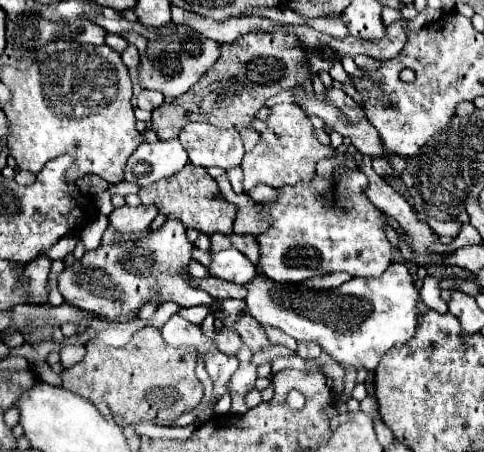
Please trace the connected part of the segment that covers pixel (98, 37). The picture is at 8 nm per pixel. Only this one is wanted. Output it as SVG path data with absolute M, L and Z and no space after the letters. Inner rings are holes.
M91 23L91 27L87 27L85 31L81 31L77 39L79 39L81 43L91 43L91 45L101 45L101 43L105 41L105 29L101 29L99 25L93 25L93 23Z

